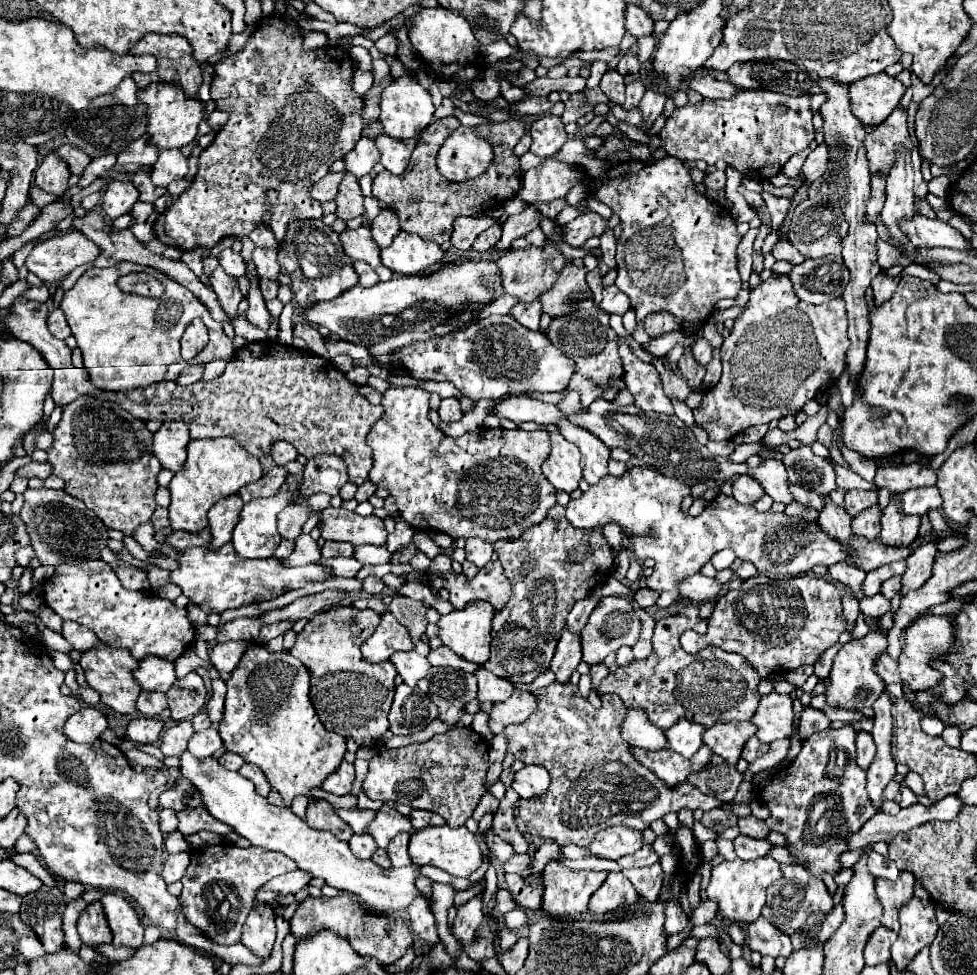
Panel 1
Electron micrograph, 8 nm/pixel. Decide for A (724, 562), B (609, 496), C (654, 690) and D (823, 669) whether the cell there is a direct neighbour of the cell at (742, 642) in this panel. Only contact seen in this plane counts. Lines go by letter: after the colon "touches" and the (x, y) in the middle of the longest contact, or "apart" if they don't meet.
A: apart
B: touches (782, 577)
C: touches (736, 653)
D: touches (824, 651)

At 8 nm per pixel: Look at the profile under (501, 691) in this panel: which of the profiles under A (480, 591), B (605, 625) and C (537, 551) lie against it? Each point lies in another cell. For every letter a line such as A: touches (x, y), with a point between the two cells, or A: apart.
A: apart
B: apart
C: touches (497, 675)

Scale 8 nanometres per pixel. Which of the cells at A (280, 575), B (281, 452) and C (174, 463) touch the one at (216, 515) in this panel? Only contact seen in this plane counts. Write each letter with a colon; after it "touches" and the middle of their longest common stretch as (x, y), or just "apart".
A: touches (218, 547)
B: apart
C: apart

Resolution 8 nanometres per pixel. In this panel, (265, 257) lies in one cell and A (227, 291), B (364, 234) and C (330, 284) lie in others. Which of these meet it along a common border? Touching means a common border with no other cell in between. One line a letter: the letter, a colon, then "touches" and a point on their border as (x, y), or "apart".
A: apart
B: apart
C: touches (278, 260)

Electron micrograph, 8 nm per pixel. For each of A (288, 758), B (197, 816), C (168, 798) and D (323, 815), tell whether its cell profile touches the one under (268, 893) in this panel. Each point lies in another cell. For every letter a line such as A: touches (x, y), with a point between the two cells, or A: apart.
A: apart
B: apart
C: apart
D: apart

